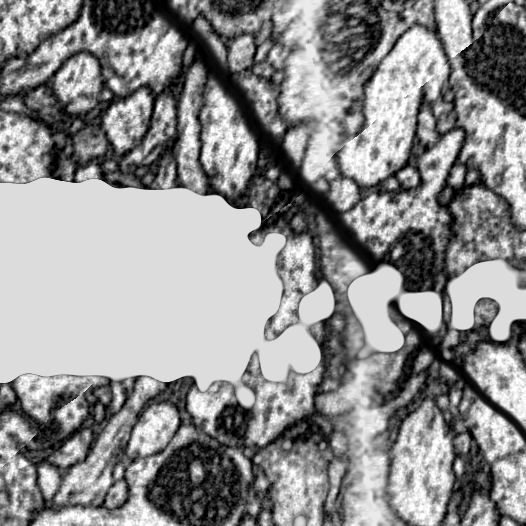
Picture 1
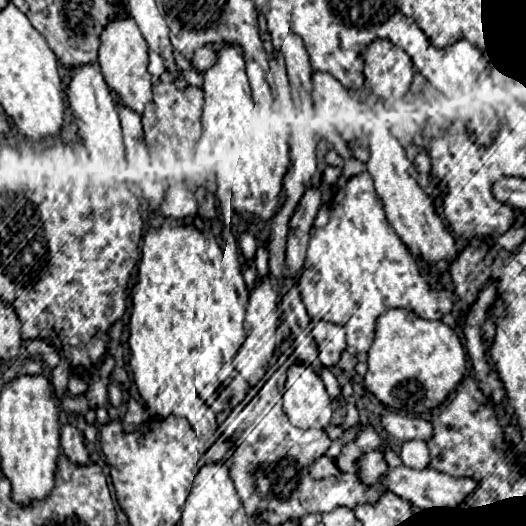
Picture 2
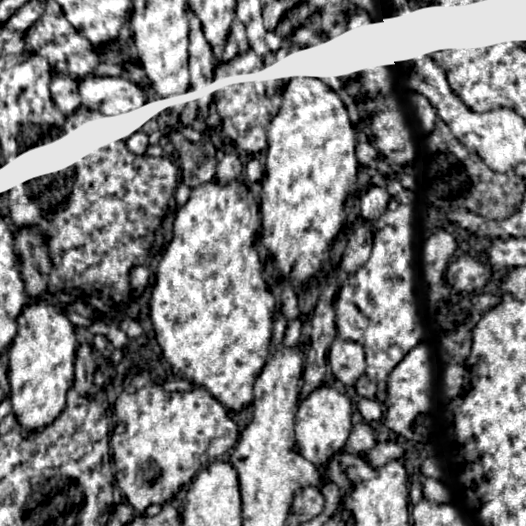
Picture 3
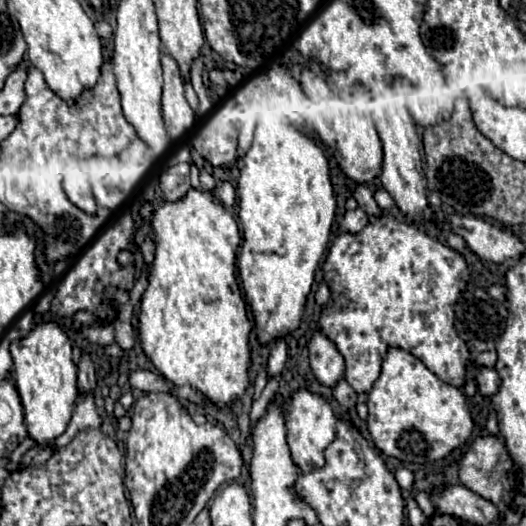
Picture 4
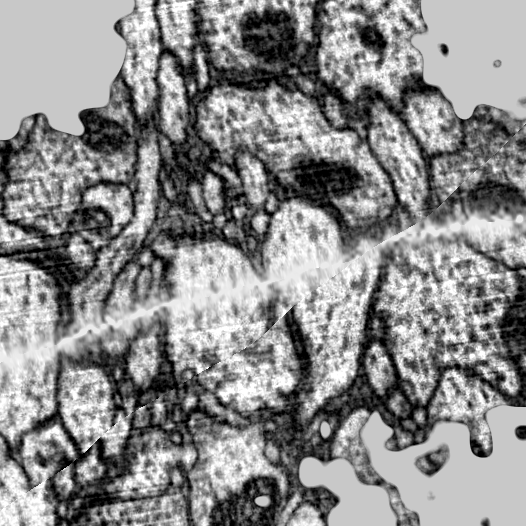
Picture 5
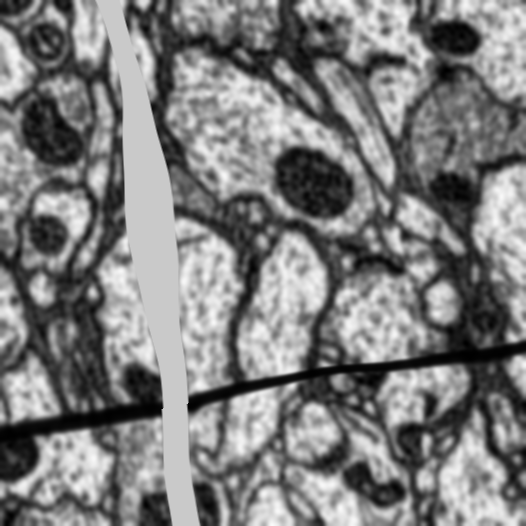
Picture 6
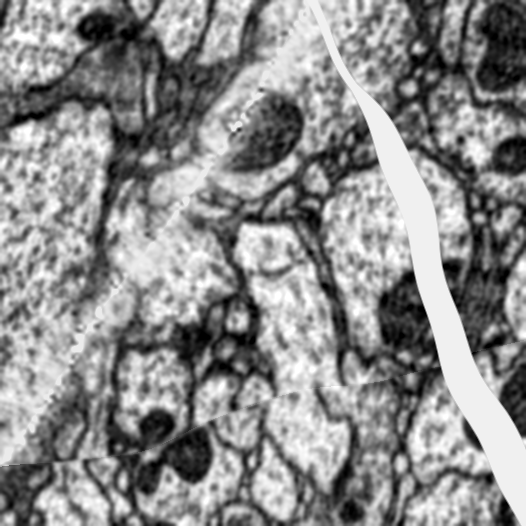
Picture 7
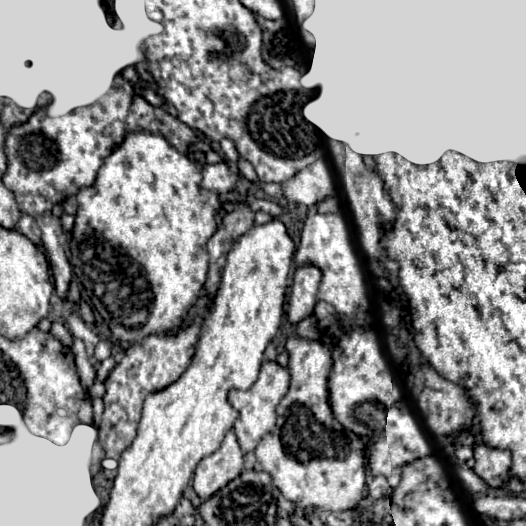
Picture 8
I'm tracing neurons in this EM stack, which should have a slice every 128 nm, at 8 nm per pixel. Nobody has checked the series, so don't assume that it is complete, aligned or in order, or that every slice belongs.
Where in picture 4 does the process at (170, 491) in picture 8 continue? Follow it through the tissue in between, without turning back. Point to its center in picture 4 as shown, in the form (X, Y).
(288, 197)

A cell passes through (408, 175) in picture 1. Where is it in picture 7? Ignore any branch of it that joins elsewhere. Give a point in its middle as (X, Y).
(509, 216)

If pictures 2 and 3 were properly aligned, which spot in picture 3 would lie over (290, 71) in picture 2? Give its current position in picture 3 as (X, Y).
(375, 101)

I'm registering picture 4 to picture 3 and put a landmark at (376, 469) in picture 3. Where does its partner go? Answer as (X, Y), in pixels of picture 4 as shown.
(374, 495)

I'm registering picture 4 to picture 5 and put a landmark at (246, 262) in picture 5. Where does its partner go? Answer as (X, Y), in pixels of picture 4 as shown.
(217, 200)

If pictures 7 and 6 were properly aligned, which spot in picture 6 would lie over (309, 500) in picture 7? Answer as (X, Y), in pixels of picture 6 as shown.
(229, 516)

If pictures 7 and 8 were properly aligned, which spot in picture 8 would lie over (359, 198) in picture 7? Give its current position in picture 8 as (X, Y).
(174, 189)

